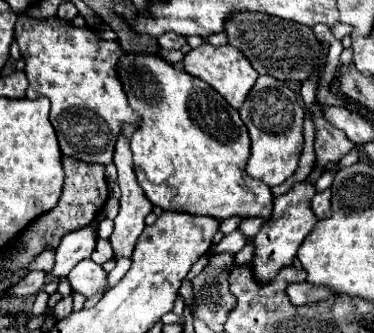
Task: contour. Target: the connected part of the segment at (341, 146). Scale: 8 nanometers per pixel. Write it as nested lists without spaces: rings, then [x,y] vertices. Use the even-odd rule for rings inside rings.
[[[314,104],[312,112],[314,112],[314,122],[316,122],[316,144],[314,144],[314,150],[316,150],[316,168],[310,172],[307,180],[315,183],[318,176],[324,172],[326,164],[338,162],[344,154],[354,150],[356,144],[352,144],[348,140],[348,136],[344,136],[344,132],[340,132],[334,126],[330,126],[322,118],[318,104]]]

